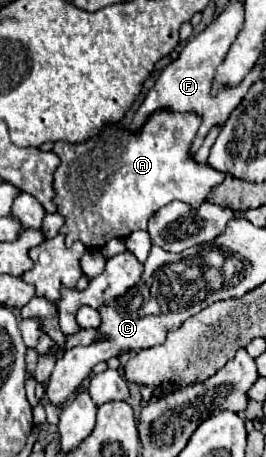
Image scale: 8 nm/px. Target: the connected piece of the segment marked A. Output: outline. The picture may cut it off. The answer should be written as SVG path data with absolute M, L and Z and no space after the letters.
M160 109L148 117L140 131L106 125L96 137L82 143L56 141L52 151L58 153L62 163L54 173L54 203L66 217L60 229L66 245L78 239L88 249L102 249L112 237L126 239L138 229L146 229L148 219L176 199L198 209L226 177L226 173L218 173L208 163L194 159L192 143L200 119L196 113Z

